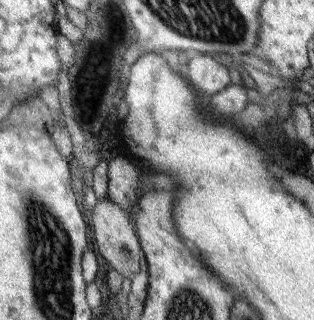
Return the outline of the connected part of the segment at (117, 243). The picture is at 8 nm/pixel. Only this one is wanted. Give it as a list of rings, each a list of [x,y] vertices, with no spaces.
[[[108,196],[98,200],[92,212],[92,226],[94,226],[94,238],[98,244],[98,252],[108,260],[111,269],[116,269],[122,277],[132,278],[134,273],[142,270],[144,253],[141,249],[137,234],[135,233],[131,217],[122,210]]]

